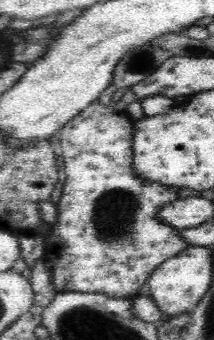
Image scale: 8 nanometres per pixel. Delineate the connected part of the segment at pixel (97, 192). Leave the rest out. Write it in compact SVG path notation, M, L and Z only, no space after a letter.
M99 101L91 103L81 112L58 132L66 179L61 199L56 205L57 221L44 232L43 258L52 265L52 280L58 293L79 291L111 297L136 297L145 291L149 276L156 267L190 246L181 236L181 228L175 228L159 218L159 211L179 197L180 189L151 183L147 178L135 175L131 166L134 121L128 115L125 117L123 112L117 112Z

